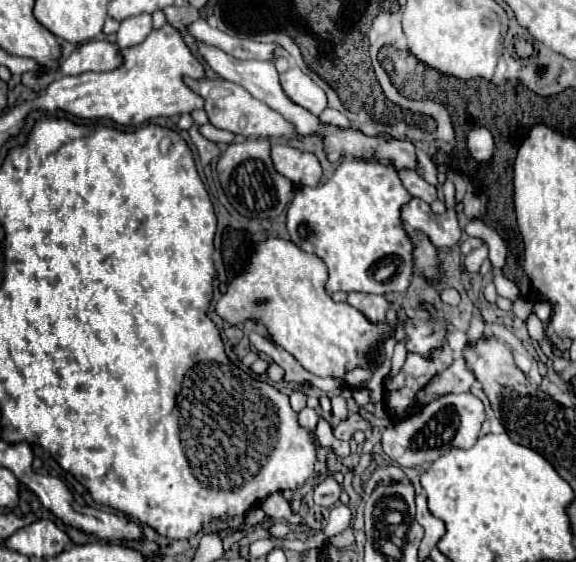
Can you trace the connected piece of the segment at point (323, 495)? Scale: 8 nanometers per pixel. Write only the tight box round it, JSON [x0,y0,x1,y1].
[313,477,341,507]

